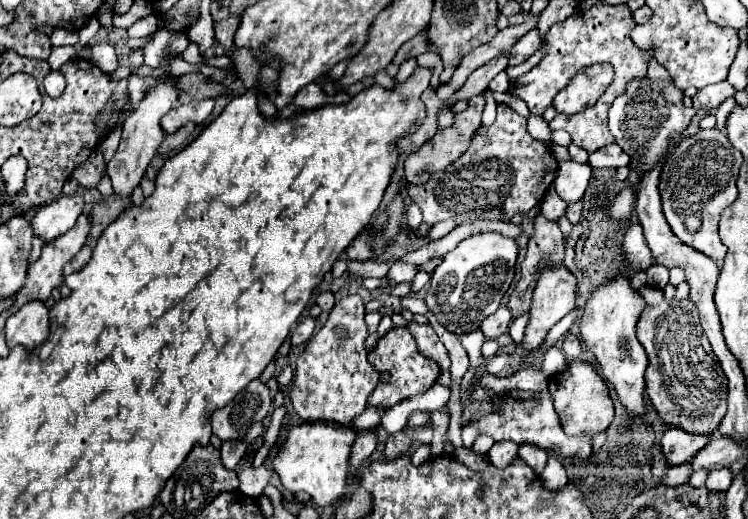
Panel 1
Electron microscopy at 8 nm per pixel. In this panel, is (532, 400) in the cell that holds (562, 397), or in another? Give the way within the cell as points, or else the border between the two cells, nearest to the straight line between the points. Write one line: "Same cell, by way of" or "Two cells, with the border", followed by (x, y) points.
Two cells, with the border (548, 390), (550, 391), (552, 404), (559, 416), (564, 432), (570, 436), (592, 436)

